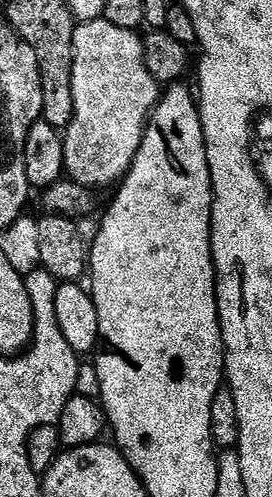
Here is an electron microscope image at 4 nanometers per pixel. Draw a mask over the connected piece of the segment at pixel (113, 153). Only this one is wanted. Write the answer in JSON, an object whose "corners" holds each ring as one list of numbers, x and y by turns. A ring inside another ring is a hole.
{"corners":[[104,16,94,22,80,23,73,31,73,67,71,68,71,96,73,119,63,132,65,139,65,174,81,186,98,188,120,183,129,173,139,152,145,125,159,101,159,83,147,72,143,60,142,35,135,30,115,28]]}

